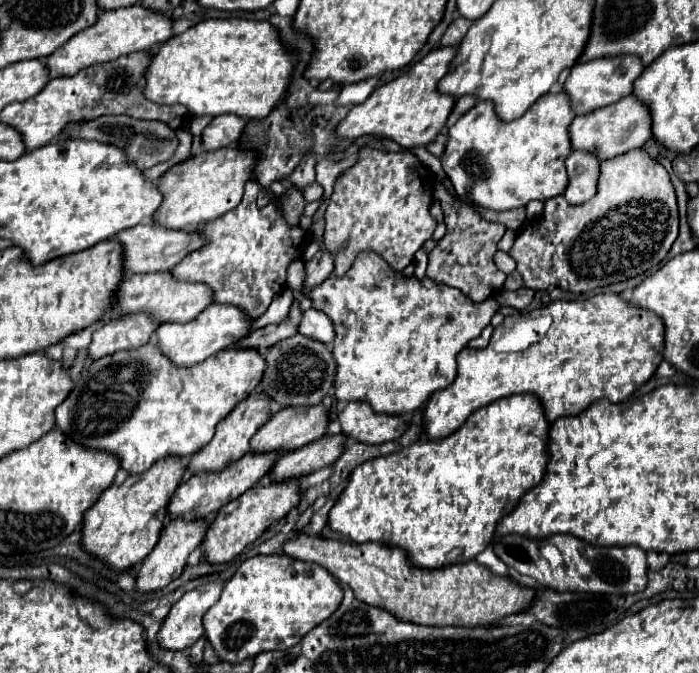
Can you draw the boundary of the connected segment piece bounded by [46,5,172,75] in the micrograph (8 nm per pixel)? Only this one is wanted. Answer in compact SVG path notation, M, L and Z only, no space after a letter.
M142 5L100 11L96 25L76 33L58 51L54 51L46 59L46 63L48 63L48 69L52 75L76 75L80 69L90 67L94 63L104 63L104 61L112 61L112 59L118 59L128 53L160 47L170 37L172 37L172 17L168 17L164 13L150 11Z

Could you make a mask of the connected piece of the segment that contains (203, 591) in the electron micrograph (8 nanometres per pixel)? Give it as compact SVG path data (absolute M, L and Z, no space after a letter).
M206 583L200 589L186 593L164 619L162 631L158 633L160 645L176 651L194 645L204 633L202 617L206 615L208 607L218 601L220 593L220 583Z

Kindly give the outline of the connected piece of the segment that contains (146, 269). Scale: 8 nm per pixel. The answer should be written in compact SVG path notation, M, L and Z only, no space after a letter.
M140 223L138 227L126 229L116 235L124 249L124 267L130 273L152 273L152 271L170 271L178 265L188 253L204 245L200 229L168 229L160 223Z

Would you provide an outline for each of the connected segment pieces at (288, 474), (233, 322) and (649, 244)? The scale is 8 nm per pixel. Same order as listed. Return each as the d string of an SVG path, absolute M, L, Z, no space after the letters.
M338 433L338 435L324 435L320 437L318 441L312 441L296 451L288 451L284 453L270 477L276 479L276 481L286 481L286 479L292 479L292 477L304 477L304 475L310 475L326 465L332 465L342 453L344 453L344 445L346 445L346 435Z
M212 303L190 323L164 323L164 325L160 325L156 329L156 339L158 339L158 345L166 357L170 357L180 367L190 367L190 365L196 365L200 361L208 359L210 355L214 355L222 349L232 347L240 339L244 339L246 333L250 333L252 321L254 319L250 319L250 315L246 315L246 311L242 311L240 307Z
M634 149L626 155L606 159L600 165L598 193L582 203L570 205L562 195L544 201L544 211L540 217L526 221L508 251L516 261L516 271L522 275L524 285L534 291L544 291L550 285L556 285L564 291L586 293L604 285L620 283L636 275L656 269L668 255L672 243L678 237L678 205L676 193L670 181L668 171L652 159L644 149Z

